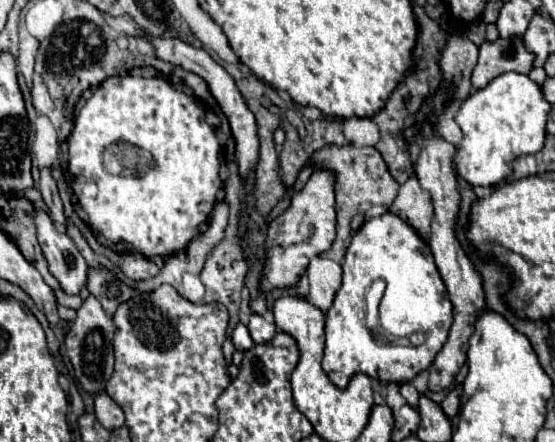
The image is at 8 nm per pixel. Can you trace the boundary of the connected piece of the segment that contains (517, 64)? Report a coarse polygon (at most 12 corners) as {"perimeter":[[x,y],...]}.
{"perimeter":[[520,36],[484,42],[472,86],[504,72],[528,74],[534,56]]}

